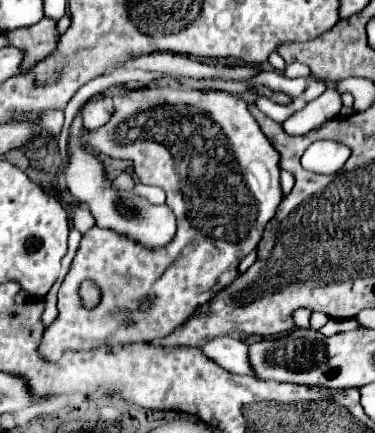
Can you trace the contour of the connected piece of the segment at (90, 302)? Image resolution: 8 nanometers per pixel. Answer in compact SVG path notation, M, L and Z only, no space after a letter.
M84 281L84 283L80 285L78 293L80 293L82 307L86 307L86 309L94 309L94 307L100 303L100 297L102 297L102 293L100 293L100 289L96 287L94 281Z

